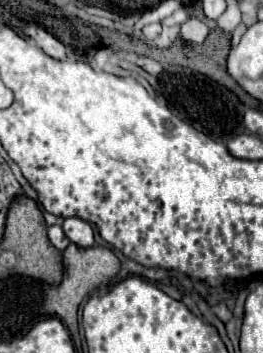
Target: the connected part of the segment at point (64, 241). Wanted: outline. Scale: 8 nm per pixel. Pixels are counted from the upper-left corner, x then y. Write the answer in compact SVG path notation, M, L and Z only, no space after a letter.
M51 225L51 227L49 227L49 239L51 239L51 243L53 243L59 251L63 251L63 249L69 245L69 239L65 237L65 233L63 233L63 229L61 229L59 225Z

